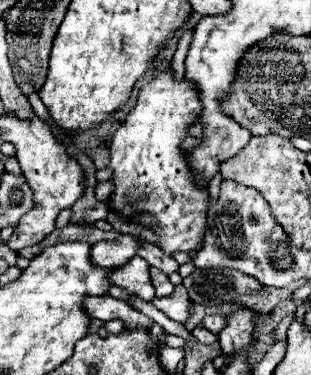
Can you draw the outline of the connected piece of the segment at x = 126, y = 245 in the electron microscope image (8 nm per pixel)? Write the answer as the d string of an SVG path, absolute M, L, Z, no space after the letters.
M121 234L113 242L97 242L91 248L91 262L99 268L117 268L123 266L131 256L135 256L139 242L135 236Z

